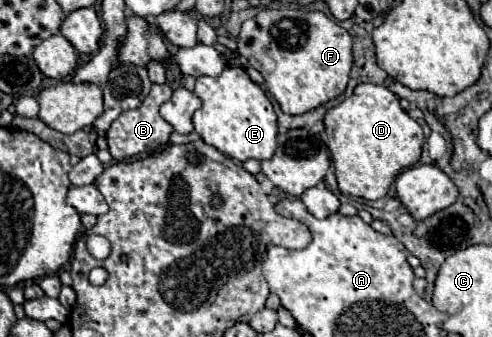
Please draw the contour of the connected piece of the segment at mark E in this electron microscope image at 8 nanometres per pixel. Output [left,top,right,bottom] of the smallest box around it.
[194,66,278,162]

